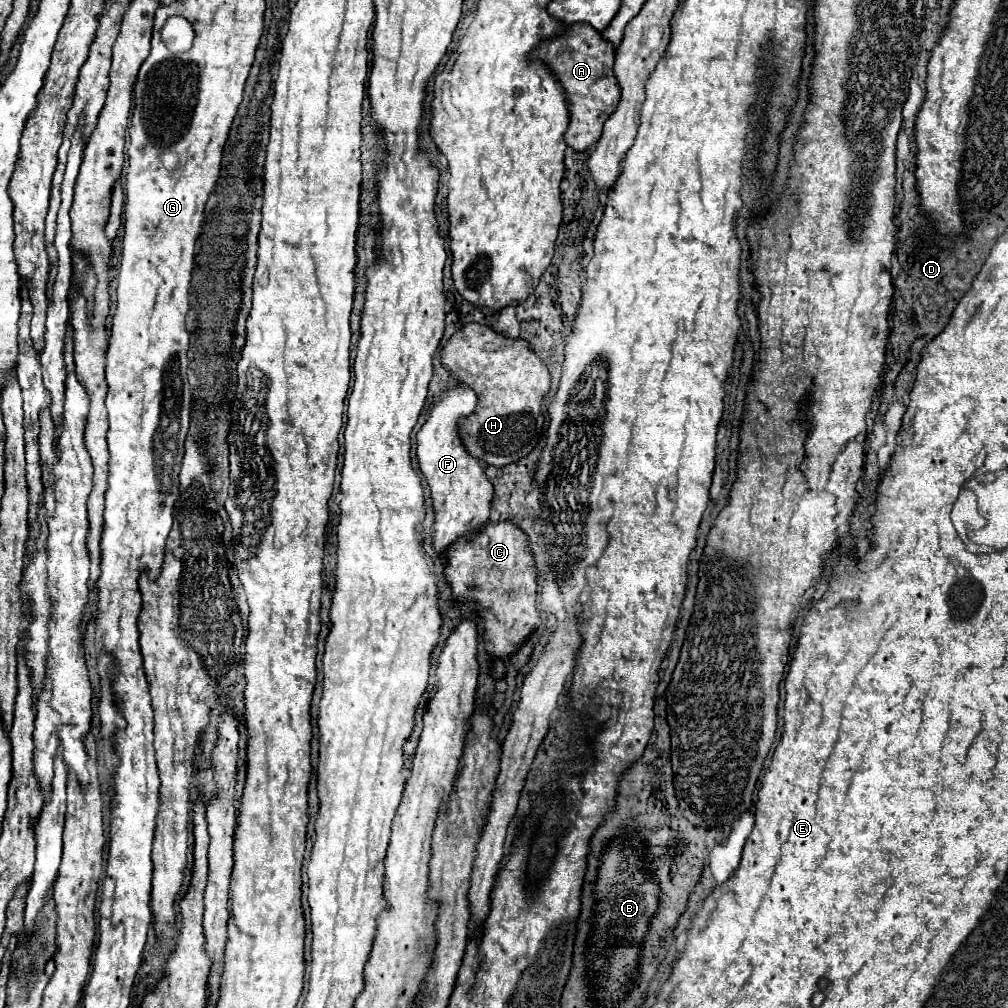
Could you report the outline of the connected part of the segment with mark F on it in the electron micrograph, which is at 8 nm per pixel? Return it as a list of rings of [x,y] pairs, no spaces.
[[[454,383],[434,403],[428,421],[422,425],[422,429],[416,435],[418,441],[416,455],[418,455],[420,471],[430,487],[432,505],[436,511],[436,523],[434,523],[436,551],[444,551],[458,537],[476,531],[490,517],[494,487],[486,477],[486,467],[474,455],[468,453],[468,449],[464,447],[458,435],[458,421],[462,417],[472,415],[476,403],[478,403],[476,393],[468,385]]]

